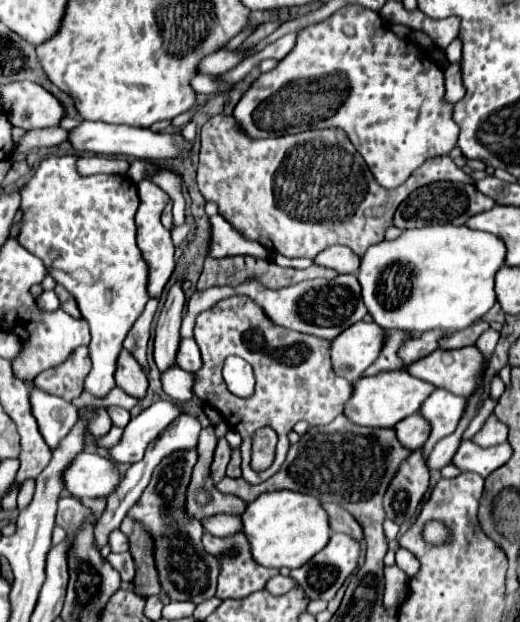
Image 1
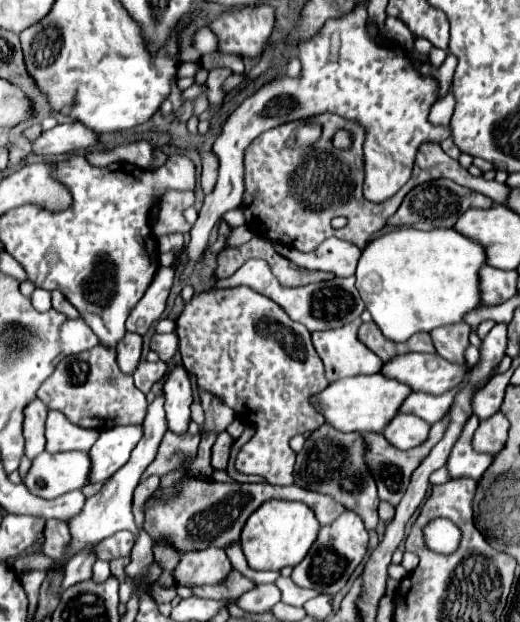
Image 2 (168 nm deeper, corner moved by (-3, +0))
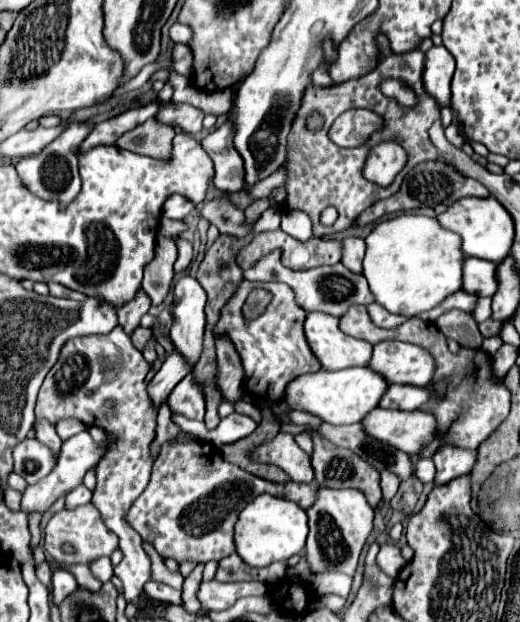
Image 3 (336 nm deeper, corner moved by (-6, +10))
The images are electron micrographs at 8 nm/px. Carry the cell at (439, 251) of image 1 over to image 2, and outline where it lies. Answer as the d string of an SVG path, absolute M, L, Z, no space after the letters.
M399 228L369 242L357 264L357 290L379 330L405 342L415 332L431 332L437 326L461 322L481 304L479 270L487 264L481 242L457 230Z

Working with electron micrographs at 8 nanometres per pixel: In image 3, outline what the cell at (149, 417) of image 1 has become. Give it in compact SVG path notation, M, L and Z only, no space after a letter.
M80 432L80 434L74 434L68 440L64 440L62 452L60 452L60 458L58 458L58 464L52 468L50 476L42 478L38 484L28 486L24 490L24 496L22 496L22 512L26 512L26 514L30 514L30 512L42 512L44 514L62 494L70 492L72 488L76 488L78 484L82 484L82 478L84 478L86 470L98 464L98 460L104 456L104 450L108 448L108 444L110 444L110 438L104 440L102 446L96 446L88 432Z

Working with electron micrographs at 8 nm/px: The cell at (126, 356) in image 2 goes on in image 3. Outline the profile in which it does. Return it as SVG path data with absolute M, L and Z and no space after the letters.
M140 288L138 294L118 310L118 322L122 324L126 334L130 334L140 324L140 318L148 312L150 304L152 304L150 296Z

